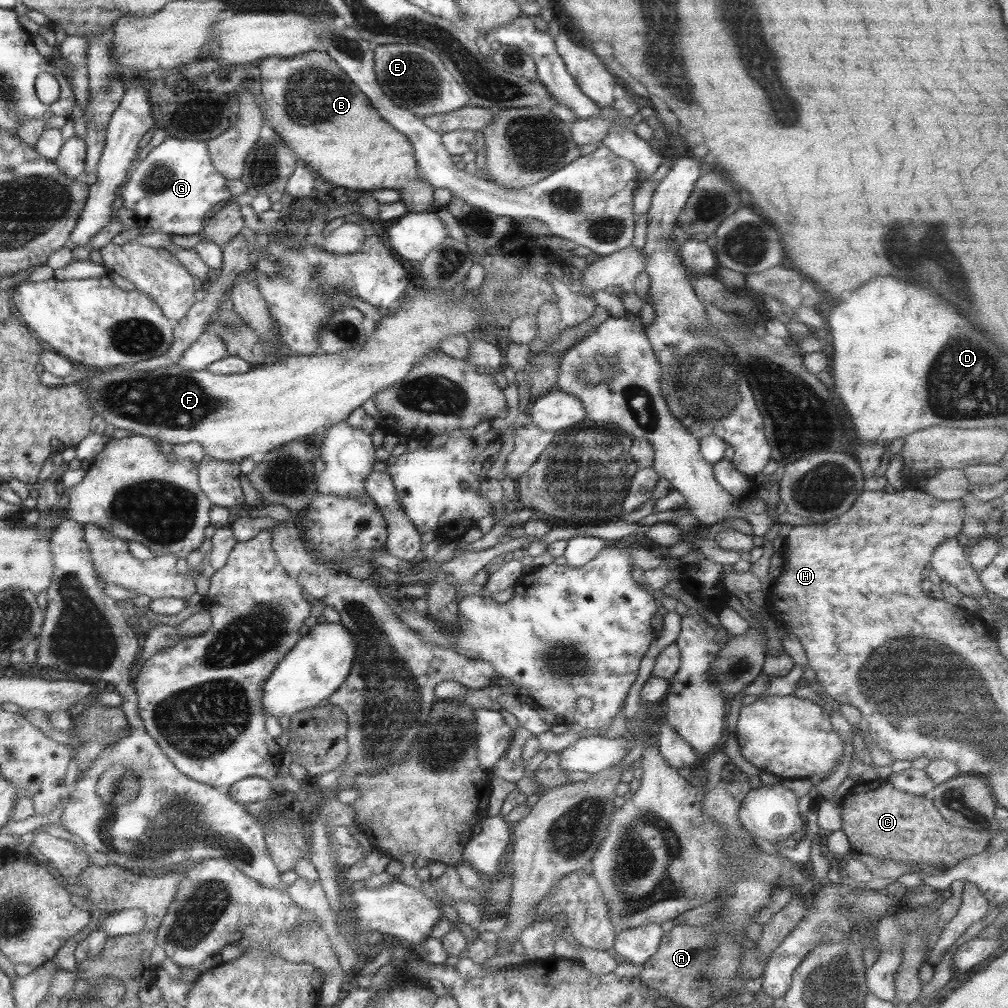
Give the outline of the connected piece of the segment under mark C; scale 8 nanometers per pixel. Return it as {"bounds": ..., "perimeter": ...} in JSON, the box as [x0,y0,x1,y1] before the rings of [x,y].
{"bounds":[840,780,990,870],"perimeter":[[[878,780],[852,786],[843,796],[843,801],[844,807],[840,810],[840,829],[846,835],[850,850],[869,854],[877,859],[888,858],[905,865],[916,863],[920,864],[921,870],[926,870],[929,865],[950,869],[956,862],[965,857],[983,853],[990,839],[987,831],[972,831],[971,829],[967,830],[949,825],[931,804],[931,799],[928,796],[901,792],[895,787]]]}

